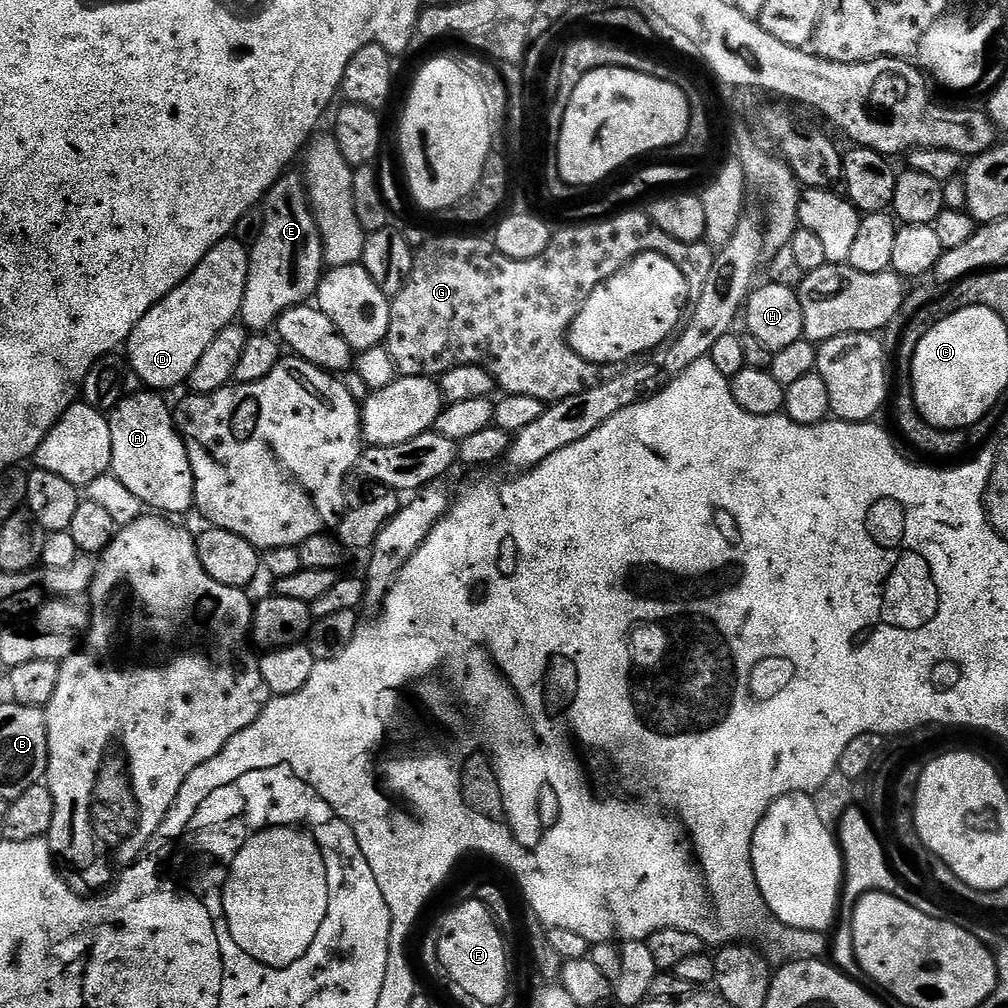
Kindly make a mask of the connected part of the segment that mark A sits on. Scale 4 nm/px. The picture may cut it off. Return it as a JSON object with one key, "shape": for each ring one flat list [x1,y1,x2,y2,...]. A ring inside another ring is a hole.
{"shape":[[140,390,144,392,136,392,133,394,125,395,124,399,112,409,108,416,108,425,110,426,110,442,112,443,112,467,110,469,111,475,118,478,118,482,122,482,122,486,126,486,126,490,130,490,130,494,134,494,145,504,149,509,155,510,160,514,172,514,168,512,188,512,193,511,196,503,196,495,194,494,194,474,190,466,190,458,188,451,184,445,184,439,180,436,180,429,176,427,176,418,173,409,168,408,168,404,163,400,163,395,157,394,152,390]]}

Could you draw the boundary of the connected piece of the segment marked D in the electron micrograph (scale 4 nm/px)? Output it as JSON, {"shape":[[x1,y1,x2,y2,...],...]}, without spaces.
{"shape":[[225,238,198,262,195,270,165,300,159,300,134,326,128,336,126,360,136,371,141,385,152,390,176,388,187,381,198,366,198,358,206,354,206,346,218,338,227,324,239,317,242,298,246,294,249,249,241,240]]}

